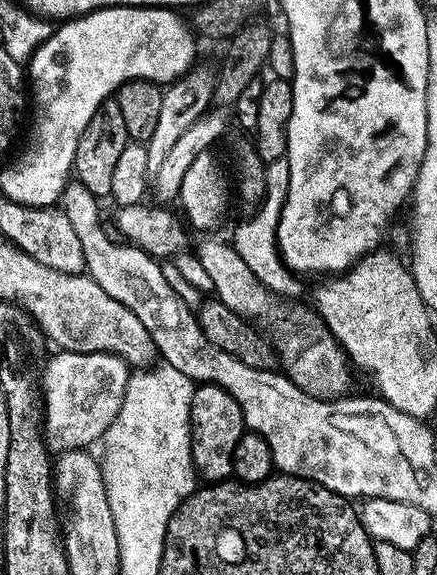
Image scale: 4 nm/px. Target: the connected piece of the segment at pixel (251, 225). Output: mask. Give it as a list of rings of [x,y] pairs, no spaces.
[[[281,156],[275,162],[267,165],[266,186],[264,199],[257,207],[252,218],[240,223],[232,238],[232,245],[241,254],[242,259],[248,264],[250,270],[258,277],[260,283],[281,299],[296,300],[304,286],[295,273],[290,271],[283,263],[278,250],[278,230],[282,217],[282,206],[286,201],[287,192],[291,184],[291,163],[286,156]]]

